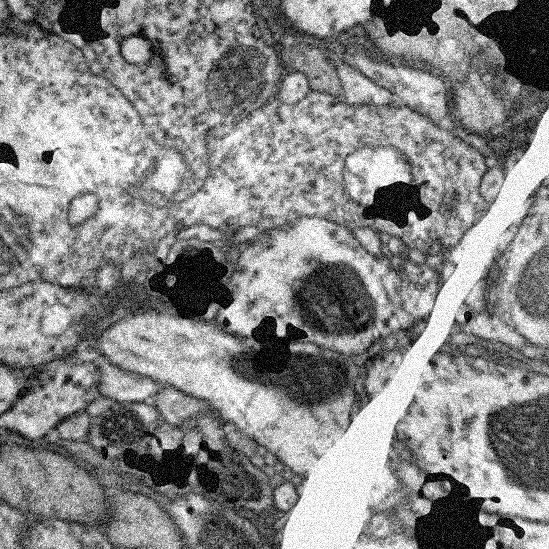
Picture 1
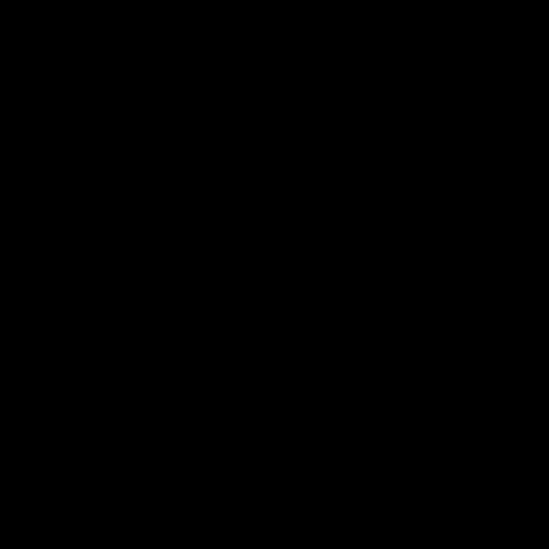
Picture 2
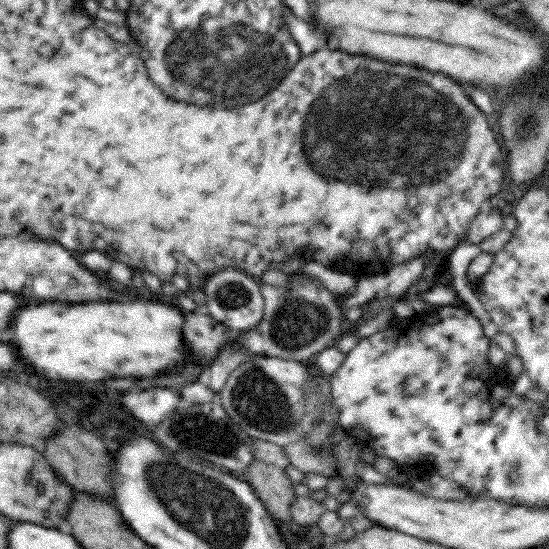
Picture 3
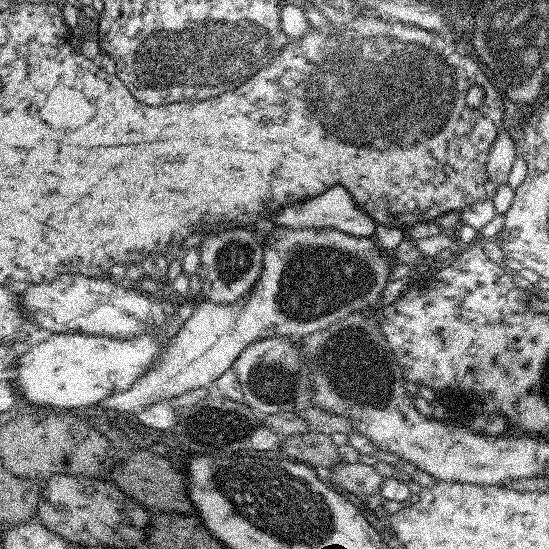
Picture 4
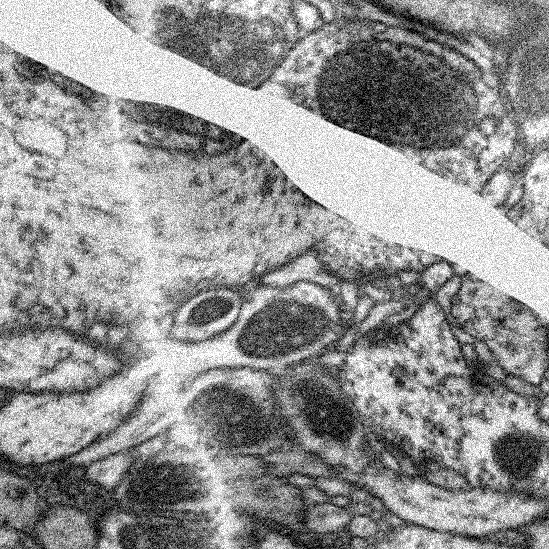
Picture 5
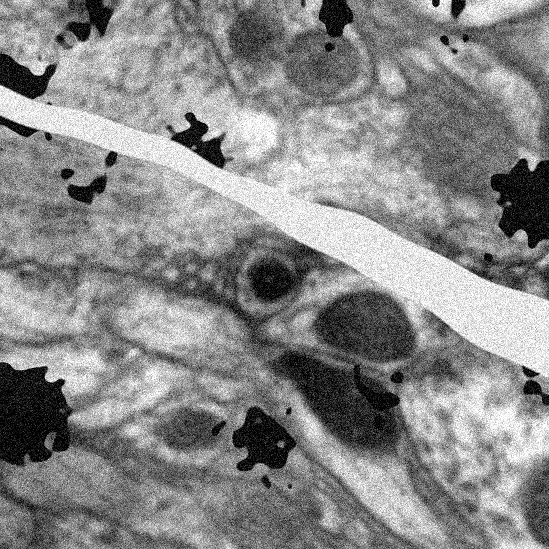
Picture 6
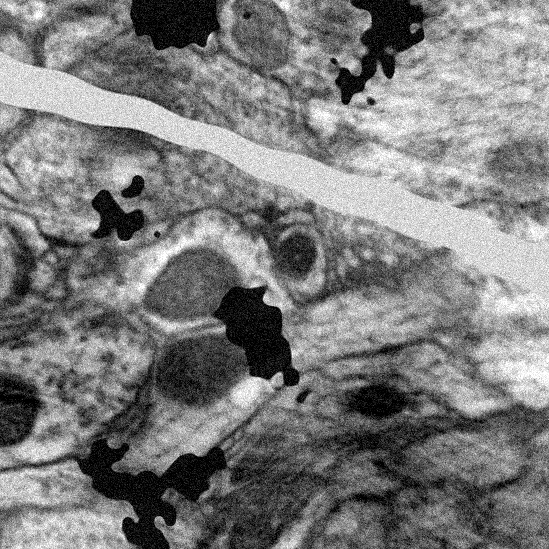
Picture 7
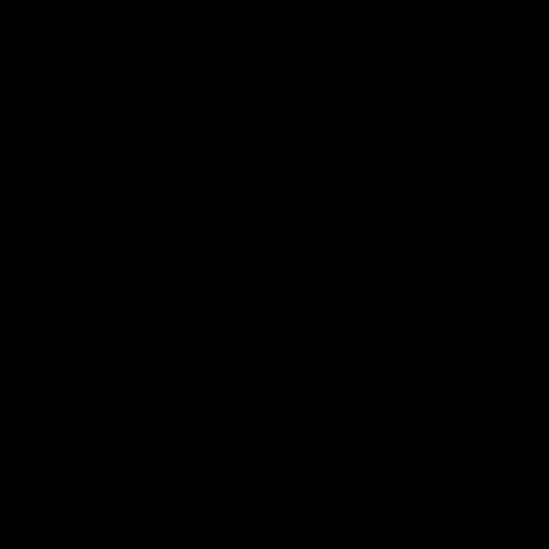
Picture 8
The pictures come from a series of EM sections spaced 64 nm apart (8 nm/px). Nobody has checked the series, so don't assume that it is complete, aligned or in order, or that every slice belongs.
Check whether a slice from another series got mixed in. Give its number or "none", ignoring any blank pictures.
none

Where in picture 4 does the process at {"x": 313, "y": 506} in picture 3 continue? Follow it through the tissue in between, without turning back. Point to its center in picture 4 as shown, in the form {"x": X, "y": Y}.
{"x": 360, "y": 480}

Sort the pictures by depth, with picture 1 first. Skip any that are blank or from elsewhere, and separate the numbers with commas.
1, 7, 6, 4, 5, 3

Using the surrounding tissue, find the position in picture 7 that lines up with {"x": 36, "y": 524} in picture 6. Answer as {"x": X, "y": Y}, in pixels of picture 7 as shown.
{"x": 488, "y": 502}

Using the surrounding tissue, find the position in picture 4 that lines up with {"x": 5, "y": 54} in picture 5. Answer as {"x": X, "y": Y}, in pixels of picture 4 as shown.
{"x": 39, "y": 30}

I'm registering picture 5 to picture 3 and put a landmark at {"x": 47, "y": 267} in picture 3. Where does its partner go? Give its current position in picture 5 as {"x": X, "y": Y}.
{"x": 48, "y": 358}

